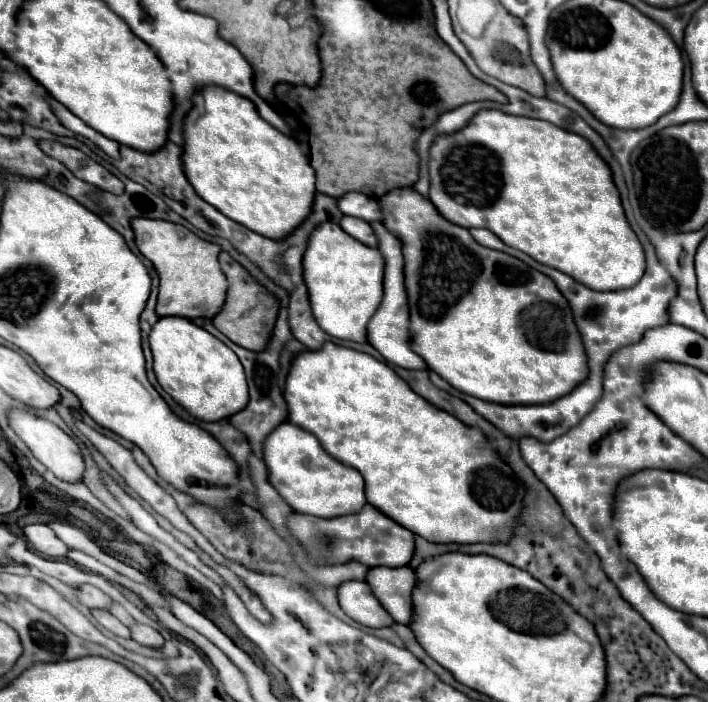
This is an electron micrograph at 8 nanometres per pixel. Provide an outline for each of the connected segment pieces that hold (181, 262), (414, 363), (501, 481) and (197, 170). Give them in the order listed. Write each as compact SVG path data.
M134 218L132 228L140 252L152 260L154 268L160 274L156 312L160 316L214 318L222 310L228 292L228 280L218 264L218 254L222 252L222 248L218 244L198 238L188 228L174 222Z
M372 222L372 228L378 236L378 250L382 252L386 260L386 272L384 272L384 298L378 308L378 312L372 316L368 324L368 342L392 364L408 370L420 370L428 368L426 362L410 348L410 320L408 320L408 294L404 288L404 256L402 256L402 244L396 236L392 236L388 230L384 230L382 222Z
M336 344L302 352L292 362L284 400L288 404L288 420L312 432L336 460L360 470L366 480L368 504L374 504L376 510L400 526L436 544L492 544L512 540L516 520L524 506L524 484L512 468L500 460L500 454L480 428L468 428L452 414L418 396L384 362L366 352Z
M208 86L198 92L194 98L194 110L186 118L186 146L182 154L184 172L202 200L218 208L224 216L248 226L252 232L272 240L282 240L292 228L296 228L296 224L300 224L300 220L304 220L304 216L308 216L308 212L312 212L312 200L316 194L316 172L310 166L308 134L302 136L304 140L292 140L292 136L286 136L264 122L250 100L226 92L224 88Z

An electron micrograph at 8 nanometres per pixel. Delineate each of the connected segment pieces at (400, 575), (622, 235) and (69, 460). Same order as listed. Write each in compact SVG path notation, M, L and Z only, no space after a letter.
M410 566L372 568L366 582L398 624L412 622L412 588L416 584L416 574Z
M482 110L460 132L456 132L452 136L438 136L434 140L434 144L430 148L430 178L432 178L430 180L430 202L440 212L440 216L444 216L448 222L452 222L456 226L462 226L466 230L486 228L486 230L494 232L508 246L526 252L528 256L532 256L540 264L552 266L560 272L566 272L568 276L572 276L574 280L580 280L580 284L584 284L592 290L624 290L624 288L630 288L642 278L642 274L646 270L644 248L642 248L640 240L636 238L634 230L630 228L630 224L626 220L626 214L624 214L624 208L622 208L622 202L620 202L620 192L618 192L618 188L612 180L610 166L600 158L600 154L592 148L592 144L588 144L588 140L584 140L582 136L578 136L574 132L556 128L554 124L548 124L544 120L510 116L510 114L504 114L500 110Z
M12 410L10 412L10 424L12 424L12 430L28 444L28 448L32 450L32 454L48 468L52 470L60 480L82 480L84 476L84 458L82 458L82 452L78 448L78 444L64 432L60 430L58 426L54 426L52 422L48 420L42 420L42 418L36 418L34 414L26 412L26 410Z

